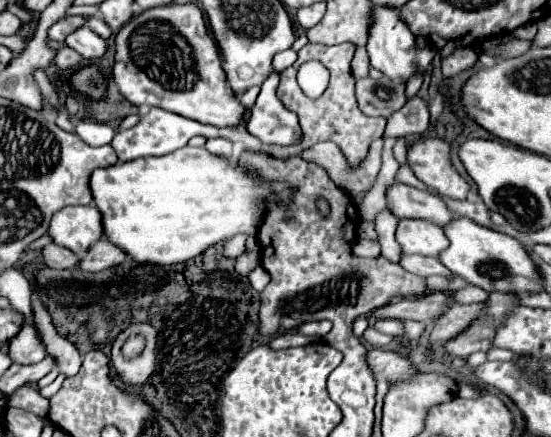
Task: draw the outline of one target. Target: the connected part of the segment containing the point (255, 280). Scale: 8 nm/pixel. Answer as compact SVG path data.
M259 265L248 276L251 286L258 292L261 292L270 281L269 273Z

